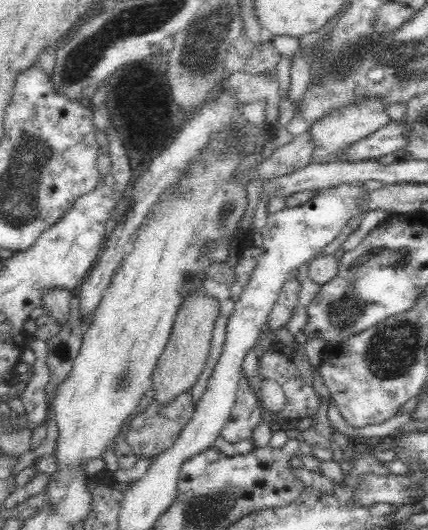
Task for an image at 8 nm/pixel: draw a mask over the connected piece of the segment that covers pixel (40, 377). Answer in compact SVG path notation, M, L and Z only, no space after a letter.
M27 334L27 347L34 351L35 361L33 364L34 374L21 393L17 396L26 407L27 420L36 424L45 418L45 385L50 380L50 371L46 364L47 342L37 339L33 334Z

